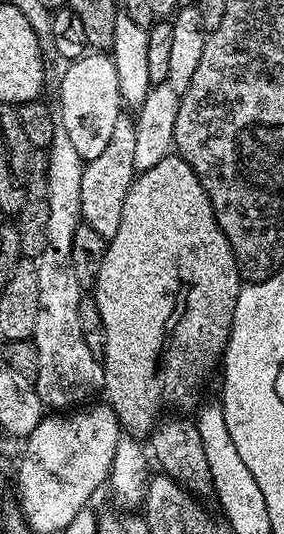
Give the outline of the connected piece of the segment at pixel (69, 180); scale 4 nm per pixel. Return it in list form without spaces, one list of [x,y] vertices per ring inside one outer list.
[[[61,127],[55,128],[45,157],[47,245],[36,258],[40,295],[36,311],[36,331],[32,340],[40,355],[40,363],[38,374],[32,380],[43,406],[50,408],[51,405],[51,410],[66,411],[89,402],[89,397],[102,389],[104,371],[101,360],[94,357],[92,351],[88,351],[88,343],[84,343],[84,331],[80,331],[80,299],[84,296],[84,291],[80,283],[76,283],[76,274],[72,271],[72,239],[76,235],[76,227],[82,215],[80,179],[84,179],[84,162],[80,155],[76,155],[76,146],[72,144],[72,139],[68,139],[68,131]]]

